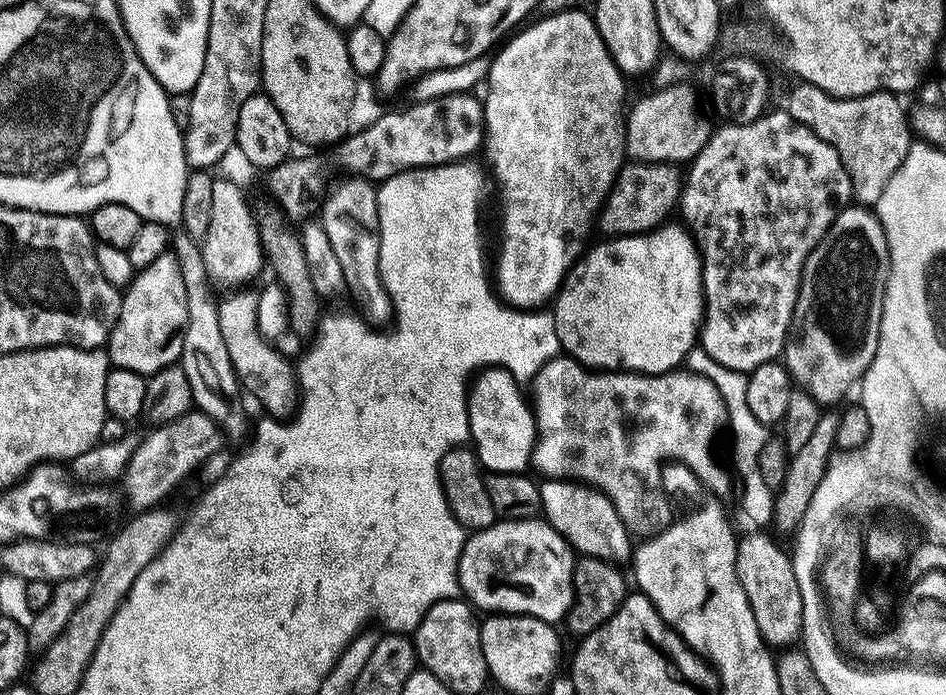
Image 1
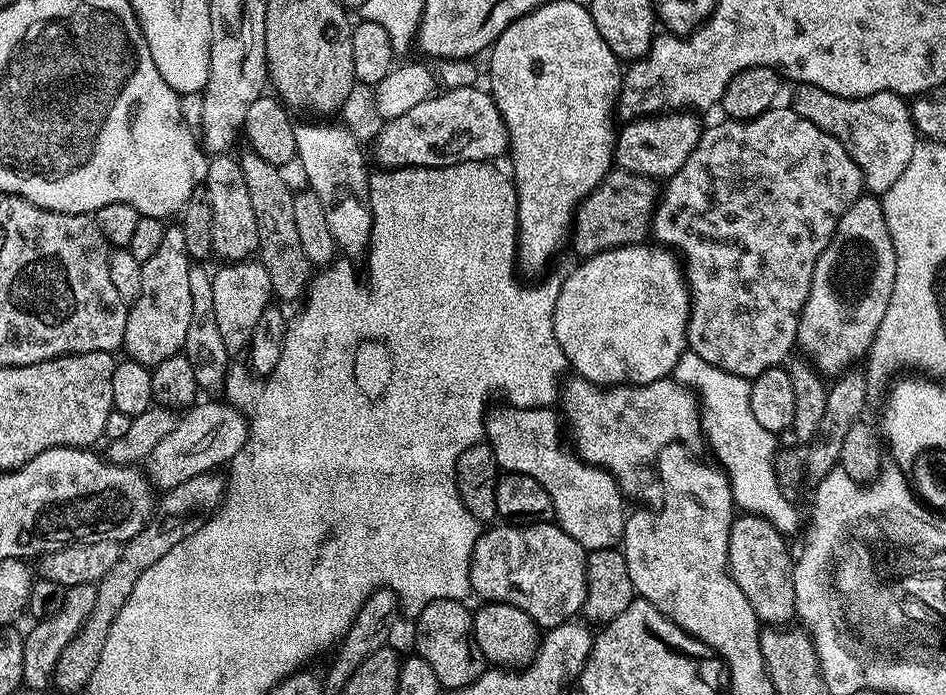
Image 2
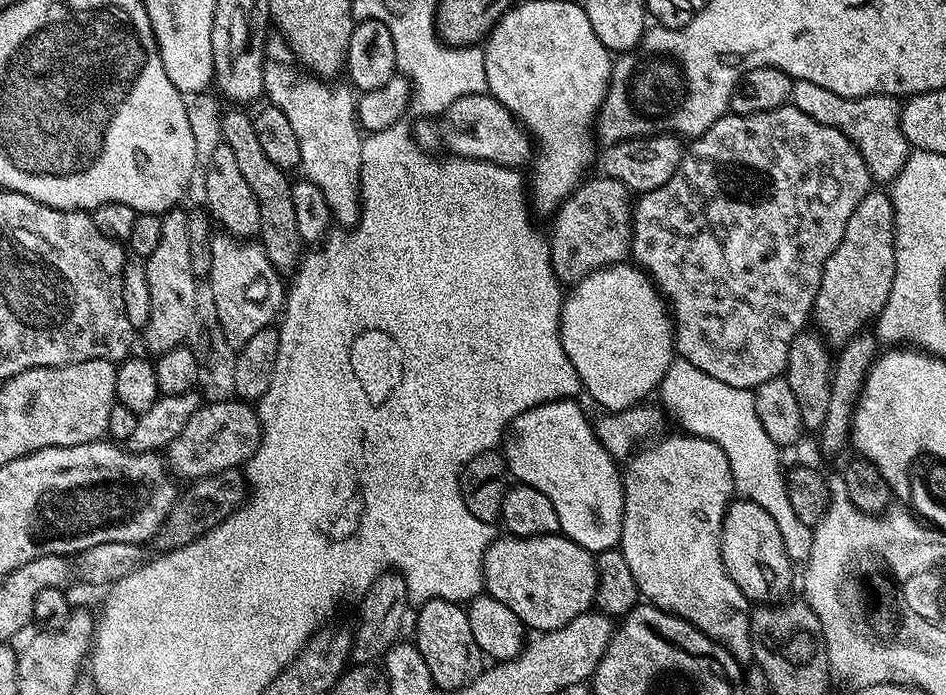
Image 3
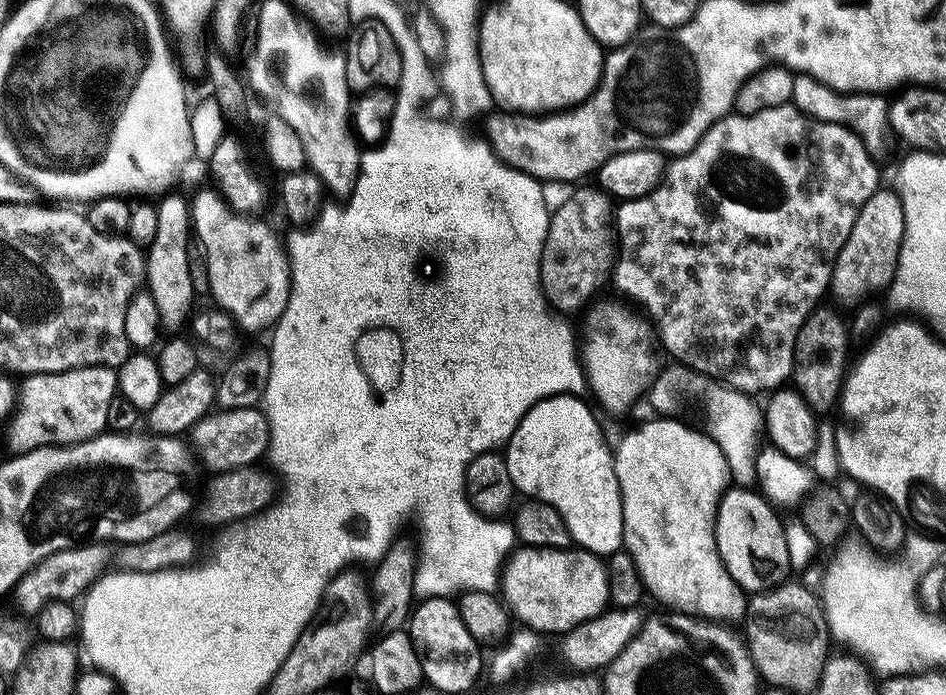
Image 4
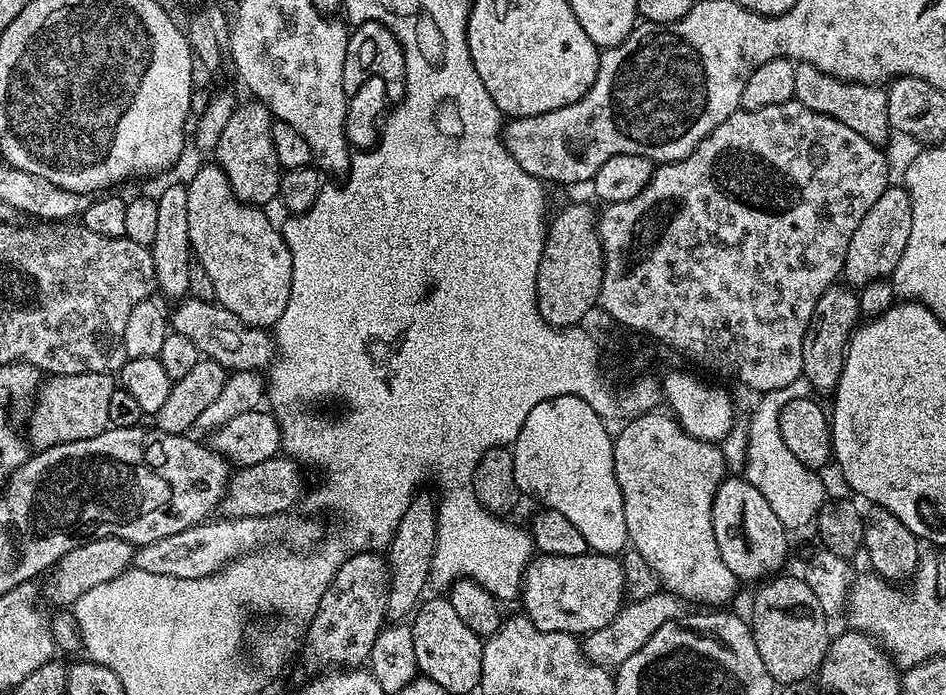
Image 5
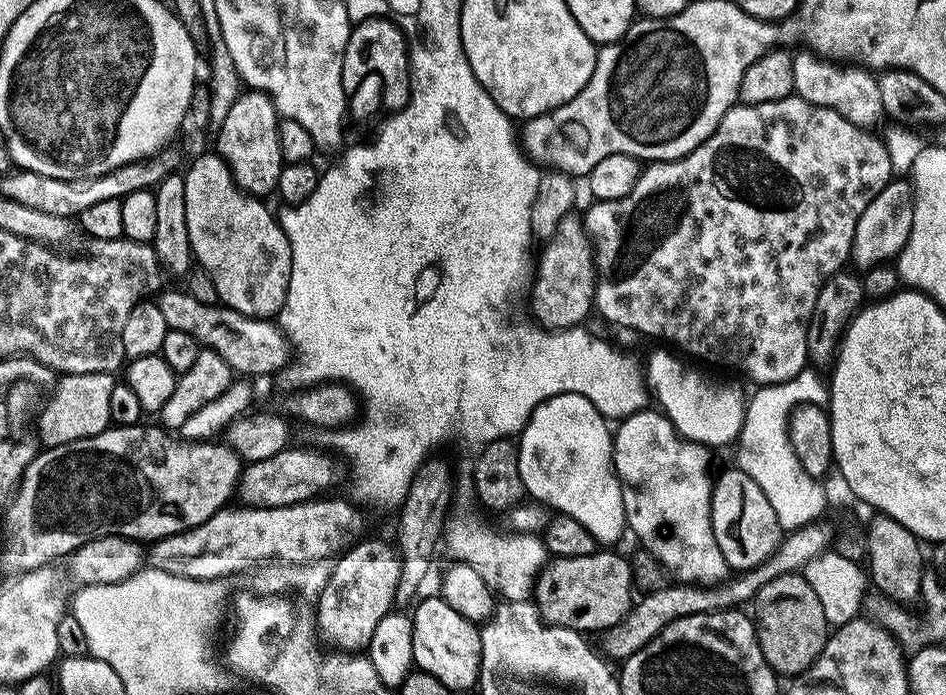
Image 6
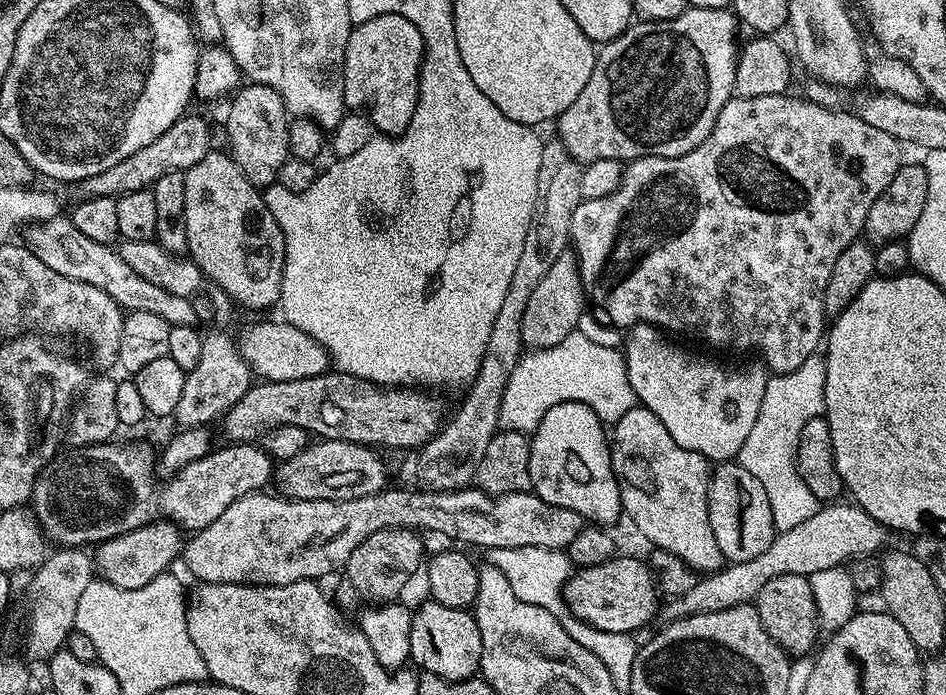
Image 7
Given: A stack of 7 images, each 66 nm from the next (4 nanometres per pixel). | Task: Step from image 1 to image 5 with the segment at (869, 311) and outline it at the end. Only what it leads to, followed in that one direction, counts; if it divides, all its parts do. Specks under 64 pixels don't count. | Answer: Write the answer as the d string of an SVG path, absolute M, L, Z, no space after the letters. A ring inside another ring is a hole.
M890 186L866 210L862 222L858 222L858 230L854 230L854 238L850 238L850 246L844 259L843 279L852 286L863 286L875 280L887 280L902 258L902 250L906 250L906 238L910 238L912 225L912 199L908 197L908 189L903 186Z

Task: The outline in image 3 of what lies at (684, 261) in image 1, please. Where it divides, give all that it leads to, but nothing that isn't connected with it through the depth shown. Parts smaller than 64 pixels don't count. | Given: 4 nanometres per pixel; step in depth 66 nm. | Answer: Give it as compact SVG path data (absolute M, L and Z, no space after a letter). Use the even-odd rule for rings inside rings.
M632 262L609 264L571 285L569 292L572 293L563 297L560 306L560 341L586 396L588 392L589 398L601 404L605 413L621 412L647 401L648 395L659 389L666 370L670 370L670 362L677 355L672 318L652 277Z

